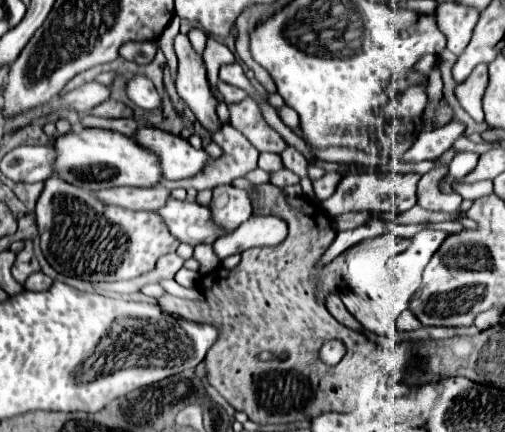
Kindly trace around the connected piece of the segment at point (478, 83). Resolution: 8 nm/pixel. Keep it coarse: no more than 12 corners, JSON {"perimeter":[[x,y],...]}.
{"perimeter":[[486,64],[456,86],[460,106],[484,122],[482,94],[488,82]]}

